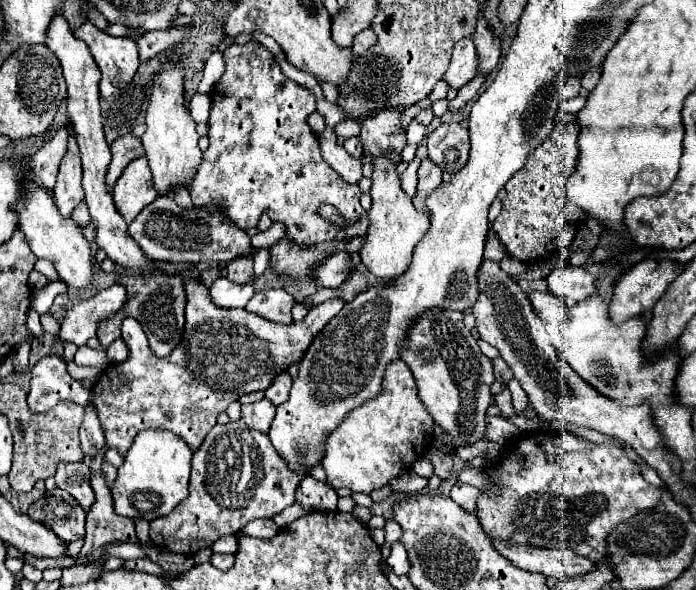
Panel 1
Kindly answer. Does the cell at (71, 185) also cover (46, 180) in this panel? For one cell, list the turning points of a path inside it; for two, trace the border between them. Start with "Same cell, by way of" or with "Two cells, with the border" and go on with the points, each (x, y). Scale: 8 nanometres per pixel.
Two cells, with the border (53, 190), (59, 166), (68, 150), (70, 127), (72, 127)

